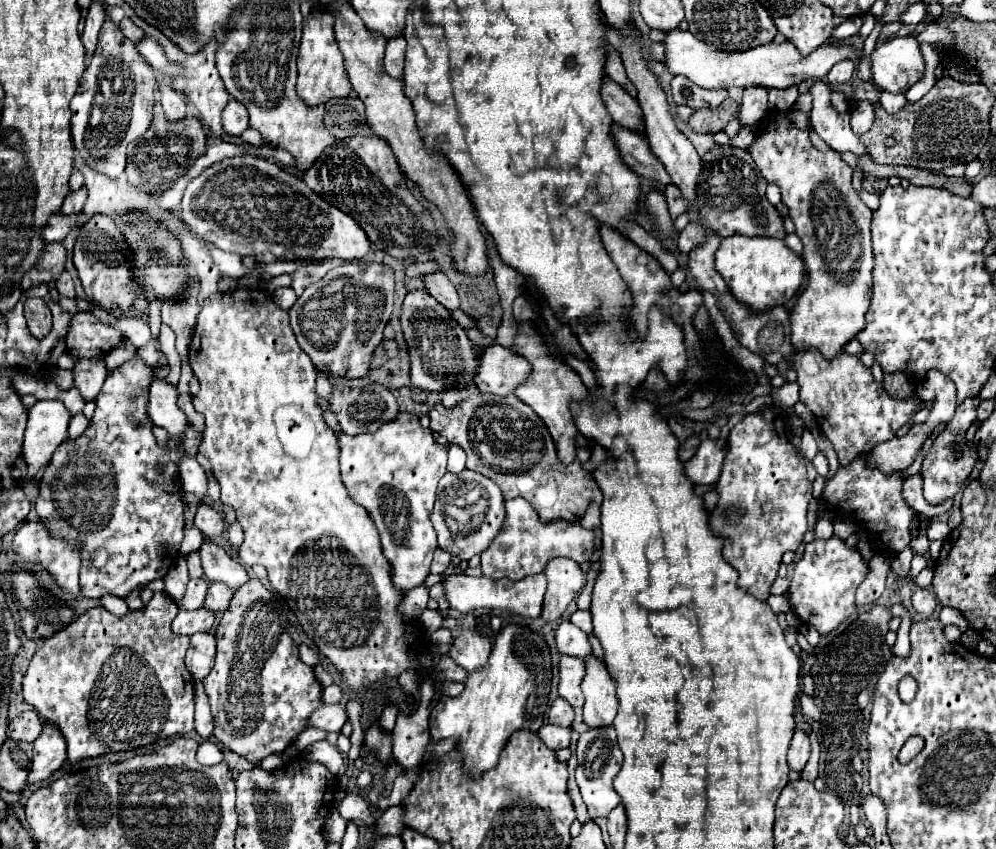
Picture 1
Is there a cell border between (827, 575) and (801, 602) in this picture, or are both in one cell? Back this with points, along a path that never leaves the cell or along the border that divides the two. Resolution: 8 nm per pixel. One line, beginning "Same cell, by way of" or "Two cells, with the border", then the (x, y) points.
Same cell, by way of (818, 594)

